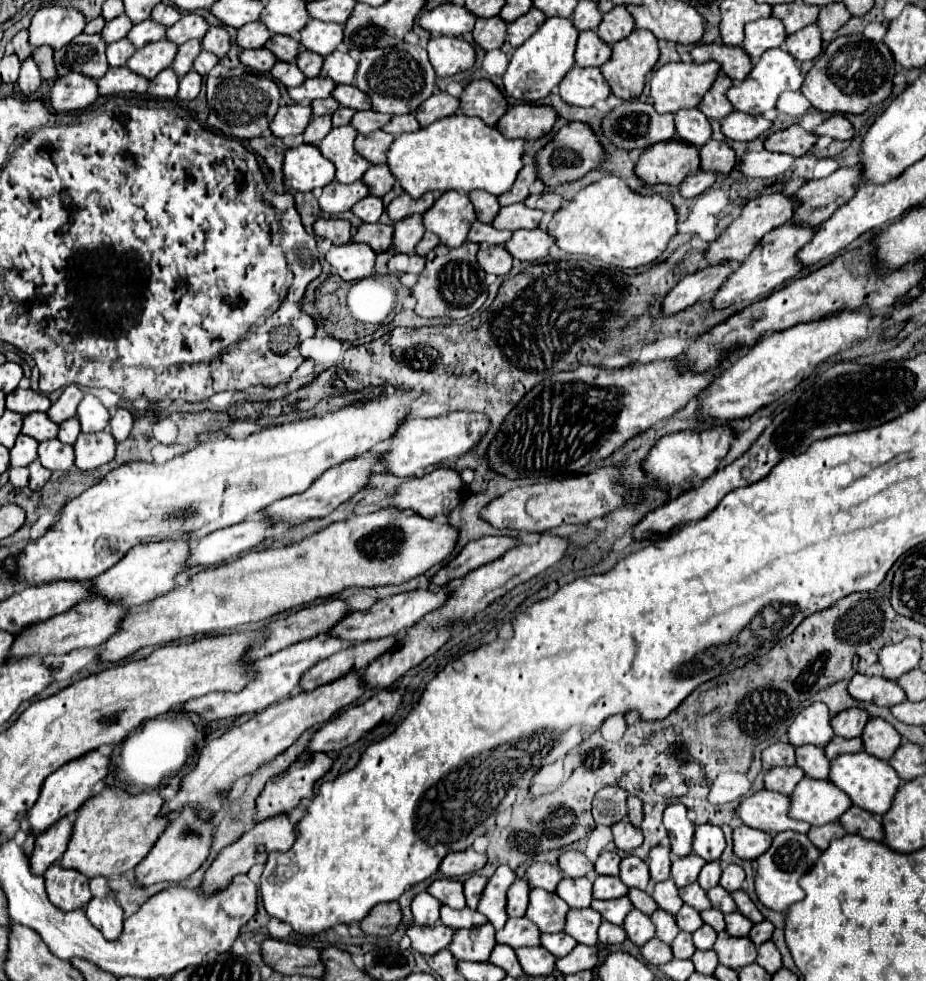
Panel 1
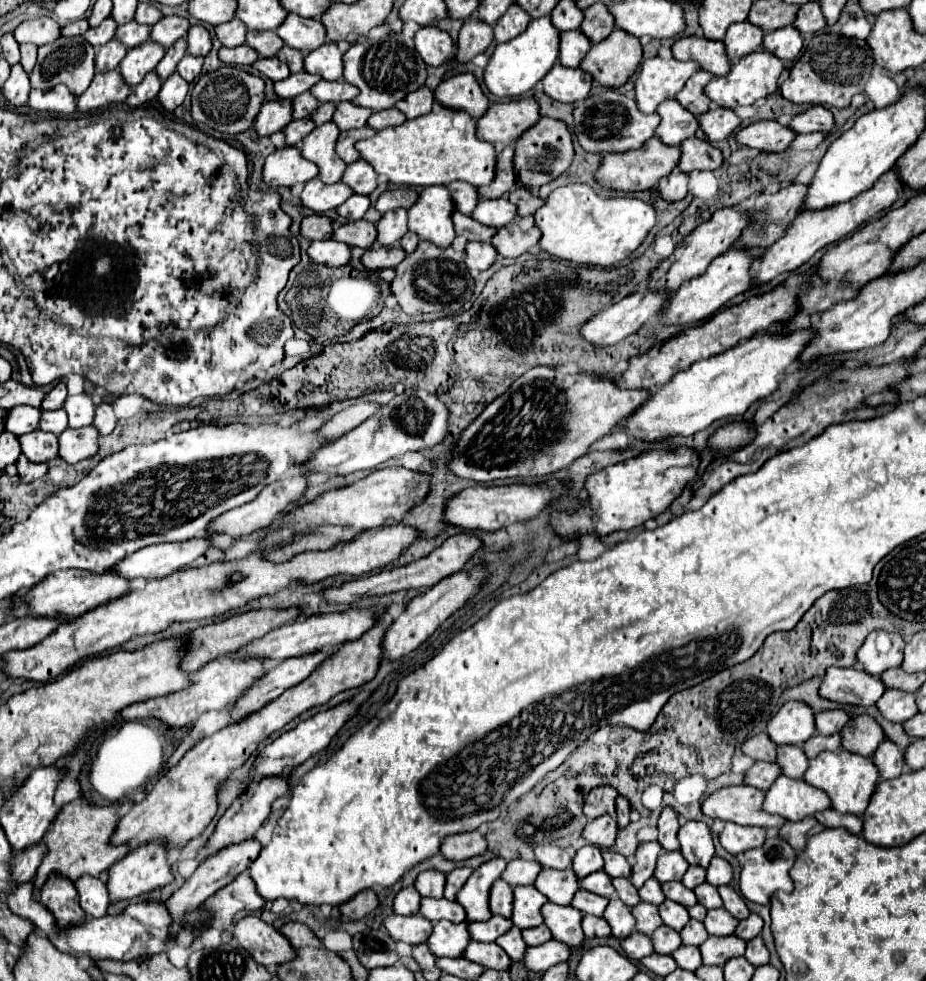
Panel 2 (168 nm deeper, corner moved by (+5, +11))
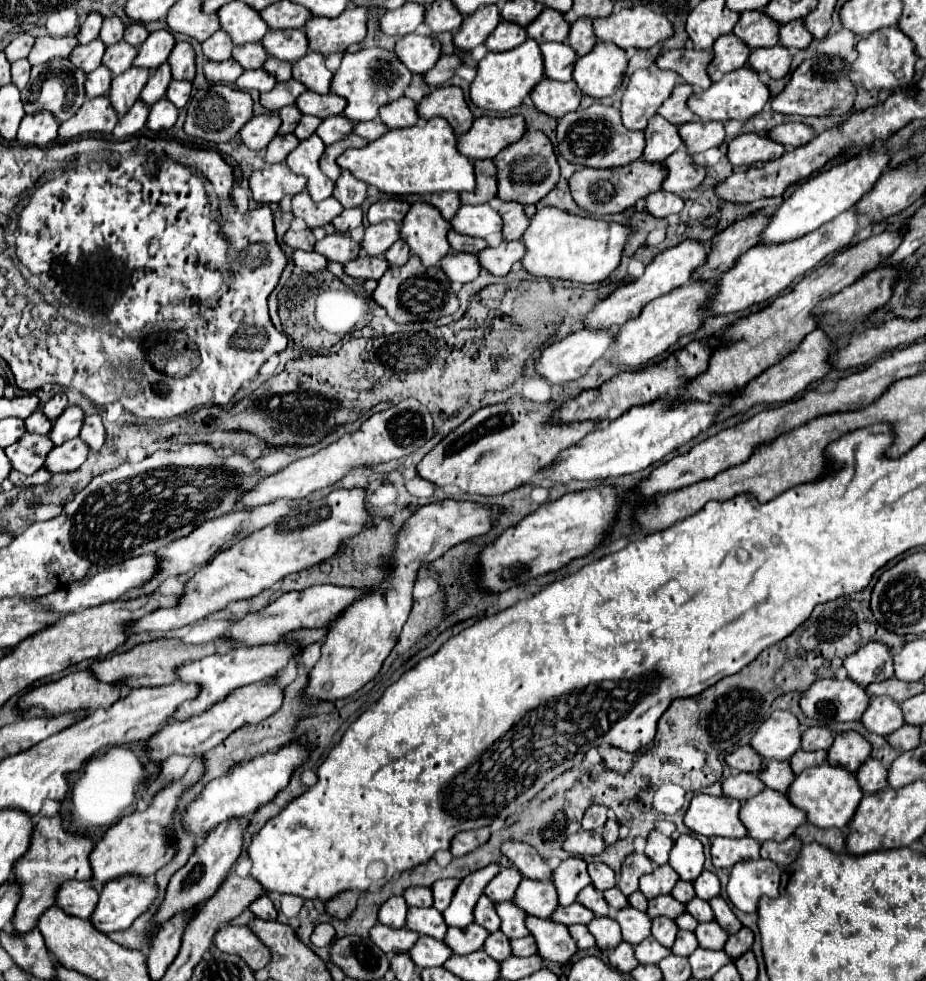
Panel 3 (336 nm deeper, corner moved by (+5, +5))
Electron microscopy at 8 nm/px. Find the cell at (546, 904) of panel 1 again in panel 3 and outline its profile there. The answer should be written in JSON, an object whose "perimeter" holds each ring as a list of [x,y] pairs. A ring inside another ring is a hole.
{"perimeter":[[[506,901],[506,903],[498,903],[496,905],[496,913],[502,921],[500,925],[500,931],[508,937],[508,939],[518,939],[518,937],[526,937],[528,931],[526,931],[526,925],[524,925],[524,915],[522,911],[518,911],[518,907],[514,907],[512,901]]]}

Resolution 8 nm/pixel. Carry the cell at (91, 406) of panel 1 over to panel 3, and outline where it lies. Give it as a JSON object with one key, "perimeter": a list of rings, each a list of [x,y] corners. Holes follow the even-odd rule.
{"perimeter":[[[66,407],[64,413],[54,421],[54,427],[50,431],[50,439],[56,443],[56,445],[62,445],[74,437],[80,435],[80,427],[82,427],[82,419],[84,419],[84,413],[80,407]]]}

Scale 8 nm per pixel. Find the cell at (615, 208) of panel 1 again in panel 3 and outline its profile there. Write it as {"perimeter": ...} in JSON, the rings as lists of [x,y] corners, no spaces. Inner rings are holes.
{"perimeter":[[[556,207],[540,209],[522,235],[526,255],[522,257],[522,269],[534,277],[568,279],[576,283],[600,283],[618,265],[624,243],[630,229],[620,223],[606,223],[592,217],[578,217]]]}

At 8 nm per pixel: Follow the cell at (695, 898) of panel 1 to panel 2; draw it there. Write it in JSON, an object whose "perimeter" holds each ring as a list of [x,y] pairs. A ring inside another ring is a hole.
{"perimeter":[[[682,881],[662,883],[662,891],[666,893],[666,897],[668,897],[668,899],[678,901],[678,903],[682,903],[684,907],[692,907],[692,905],[696,905],[696,903],[698,903],[698,899],[696,899],[694,891],[686,889],[686,887],[682,885]]]}

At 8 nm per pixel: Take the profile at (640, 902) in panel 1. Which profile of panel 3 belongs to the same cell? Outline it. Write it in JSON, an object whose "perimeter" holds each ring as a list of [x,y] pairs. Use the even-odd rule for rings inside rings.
{"perimeter":[[[618,887],[606,889],[606,891],[604,891],[604,899],[606,899],[606,903],[608,903],[612,909],[616,909],[616,911],[628,905],[628,899],[622,895],[622,891],[618,891]]]}

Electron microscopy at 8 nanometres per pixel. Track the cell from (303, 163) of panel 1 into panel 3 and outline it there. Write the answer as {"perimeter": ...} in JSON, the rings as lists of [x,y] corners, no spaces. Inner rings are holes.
{"perimeter":[[[286,163],[264,165],[260,171],[250,175],[248,183],[252,199],[260,205],[278,203],[284,195],[296,195],[306,187],[306,181],[300,175],[294,175]]]}

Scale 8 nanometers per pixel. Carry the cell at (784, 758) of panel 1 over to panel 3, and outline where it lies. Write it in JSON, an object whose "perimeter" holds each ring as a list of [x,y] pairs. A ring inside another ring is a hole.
{"perimeter":[[[750,745],[746,747],[738,747],[736,751],[728,753],[724,757],[726,765],[730,769],[736,769],[736,771],[746,771],[746,773],[758,773],[758,767],[762,767],[762,759],[760,755],[754,755],[754,751],[750,751]]]}

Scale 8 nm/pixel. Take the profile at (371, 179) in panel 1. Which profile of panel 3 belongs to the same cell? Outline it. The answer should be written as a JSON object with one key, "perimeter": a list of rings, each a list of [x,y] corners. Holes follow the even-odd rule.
{"perimeter":[[[342,171],[342,175],[336,179],[332,195],[342,203],[344,209],[360,207],[362,201],[366,199],[366,183],[354,179],[348,171]]]}

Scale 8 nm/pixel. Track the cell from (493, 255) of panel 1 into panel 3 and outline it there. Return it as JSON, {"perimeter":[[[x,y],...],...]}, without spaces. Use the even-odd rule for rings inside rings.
{"perimeter":[[[450,251],[440,261],[440,269],[446,273],[446,277],[450,281],[458,281],[458,283],[474,281],[480,275],[478,257],[476,255],[466,255],[466,253],[460,253],[460,251]]]}

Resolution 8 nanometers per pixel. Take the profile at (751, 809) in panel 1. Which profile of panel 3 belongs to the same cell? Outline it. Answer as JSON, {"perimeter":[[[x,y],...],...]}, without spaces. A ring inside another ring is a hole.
{"perimeter":[[[694,795],[684,813],[684,825],[696,835],[744,837],[746,827],[742,827],[738,811],[740,801],[736,799],[726,799],[724,795]]]}

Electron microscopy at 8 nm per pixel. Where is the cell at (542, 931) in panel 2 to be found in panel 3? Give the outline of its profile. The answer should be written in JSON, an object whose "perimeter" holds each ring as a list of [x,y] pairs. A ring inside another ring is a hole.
{"perimeter":[[[530,937],[514,939],[514,941],[510,941],[510,947],[512,947],[512,953],[514,953],[516,957],[530,957],[530,955],[536,955],[534,939],[530,939]]]}

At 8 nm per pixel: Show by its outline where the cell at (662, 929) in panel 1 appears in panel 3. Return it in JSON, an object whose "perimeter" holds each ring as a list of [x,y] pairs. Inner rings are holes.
{"perimeter":[[[624,907],[616,913],[614,917],[622,929],[622,941],[630,943],[630,945],[638,945],[642,943],[642,939],[646,939],[650,935],[650,919],[646,919],[646,913],[642,911],[634,911],[632,907]]]}

